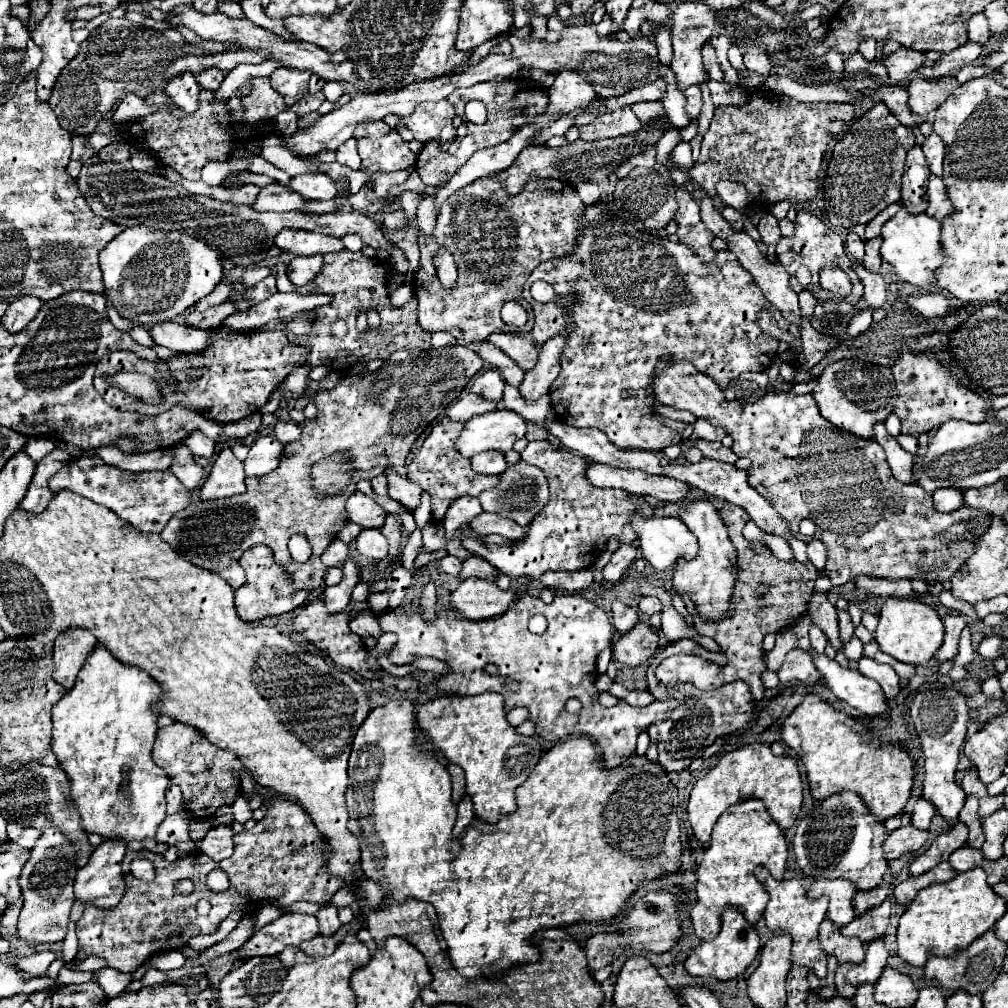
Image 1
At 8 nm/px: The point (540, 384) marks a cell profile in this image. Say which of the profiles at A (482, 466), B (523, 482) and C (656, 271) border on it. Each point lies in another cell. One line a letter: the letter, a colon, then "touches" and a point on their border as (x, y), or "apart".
A: apart
B: apart
C: touches (559, 356)

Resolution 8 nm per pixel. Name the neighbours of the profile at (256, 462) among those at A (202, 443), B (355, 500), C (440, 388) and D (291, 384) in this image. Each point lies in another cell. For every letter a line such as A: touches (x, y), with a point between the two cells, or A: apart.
A: apart
B: apart
C: touches (274, 469)
D: apart

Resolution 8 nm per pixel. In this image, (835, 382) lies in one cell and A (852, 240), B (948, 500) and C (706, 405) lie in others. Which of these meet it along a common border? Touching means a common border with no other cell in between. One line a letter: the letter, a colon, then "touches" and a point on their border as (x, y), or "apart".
A: apart
B: apart
C: touches (834, 425)

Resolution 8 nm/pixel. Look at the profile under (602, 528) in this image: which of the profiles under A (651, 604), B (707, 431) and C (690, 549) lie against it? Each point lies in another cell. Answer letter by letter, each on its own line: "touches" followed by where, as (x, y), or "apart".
A: apart
B: apart
C: touches (633, 526)

